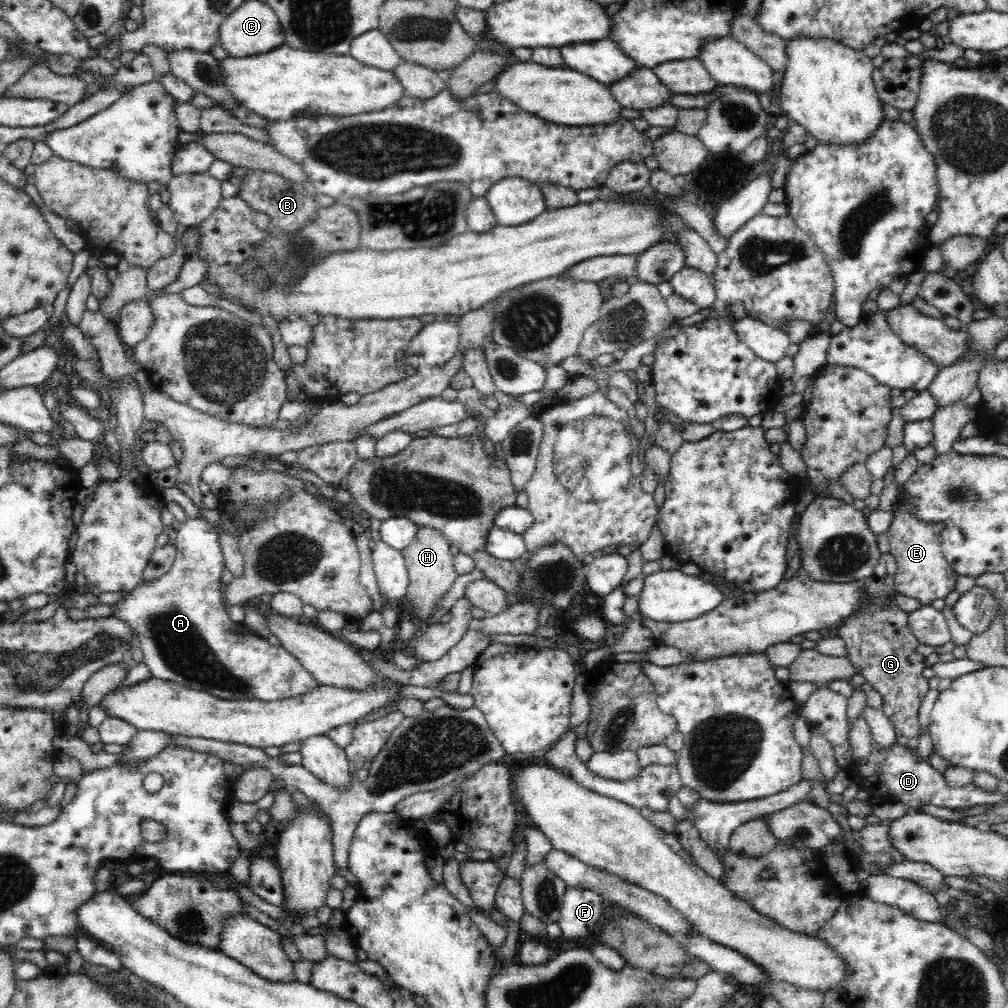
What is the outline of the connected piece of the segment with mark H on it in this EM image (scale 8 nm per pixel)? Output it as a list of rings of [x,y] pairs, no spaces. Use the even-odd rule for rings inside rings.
[[[421,527],[410,544],[402,551],[409,584],[406,595],[396,604],[399,617],[415,622],[419,630],[434,622],[435,611],[441,599],[452,589],[457,572],[452,565],[450,544],[436,529]]]

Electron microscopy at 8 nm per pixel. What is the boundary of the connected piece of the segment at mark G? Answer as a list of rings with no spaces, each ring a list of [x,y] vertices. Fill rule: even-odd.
[[[889,552],[881,554],[878,564],[874,567],[872,576],[863,580],[863,596],[861,604],[855,612],[836,628],[838,636],[846,648],[846,658],[866,679],[866,688],[874,689],[882,697],[880,710],[889,719],[894,728],[896,738],[916,738],[920,726],[918,714],[920,703],[928,692],[928,680],[924,679],[922,671],[925,657],[917,653],[918,640],[912,636],[908,621],[909,614],[904,613],[896,603],[896,561]]]

